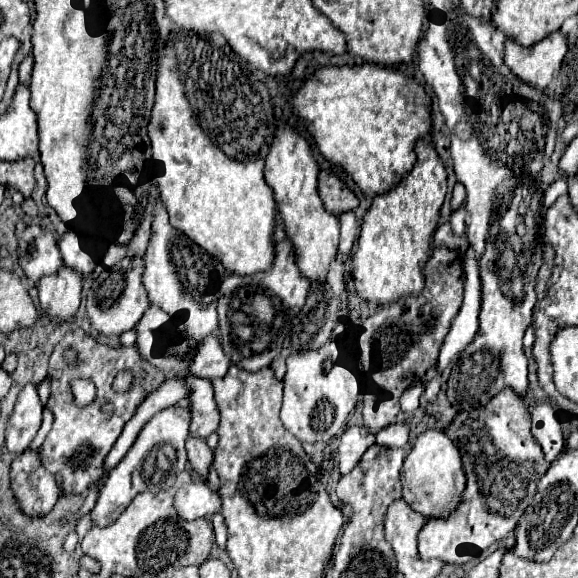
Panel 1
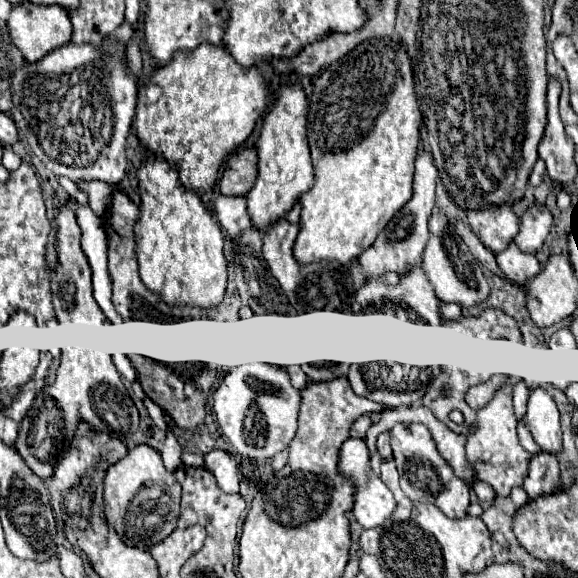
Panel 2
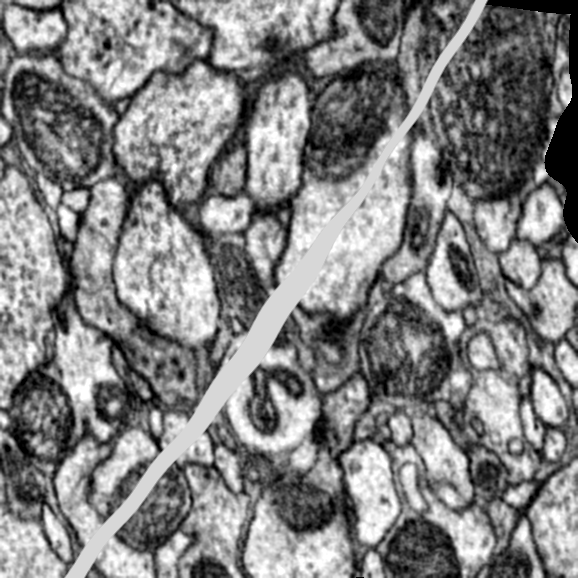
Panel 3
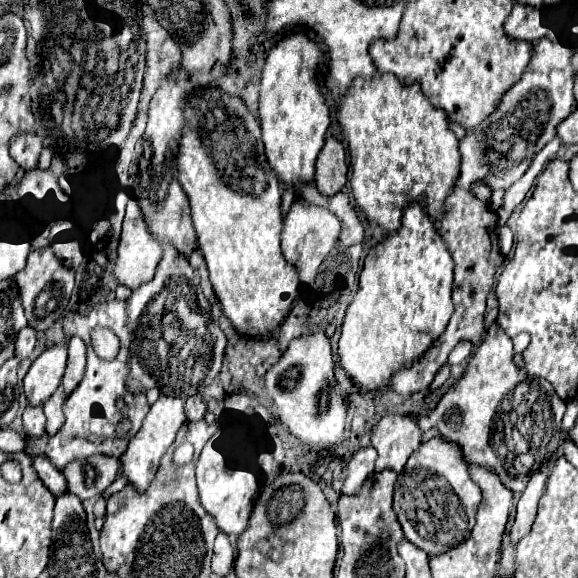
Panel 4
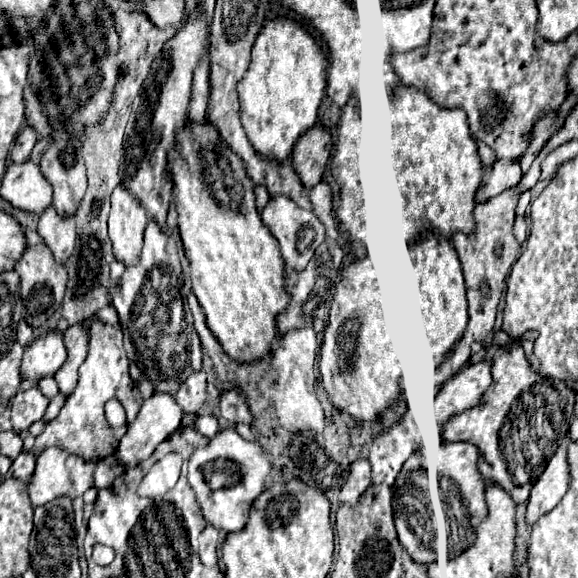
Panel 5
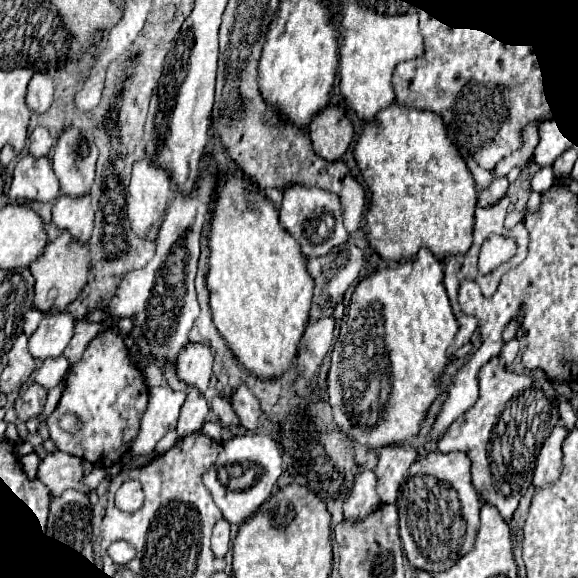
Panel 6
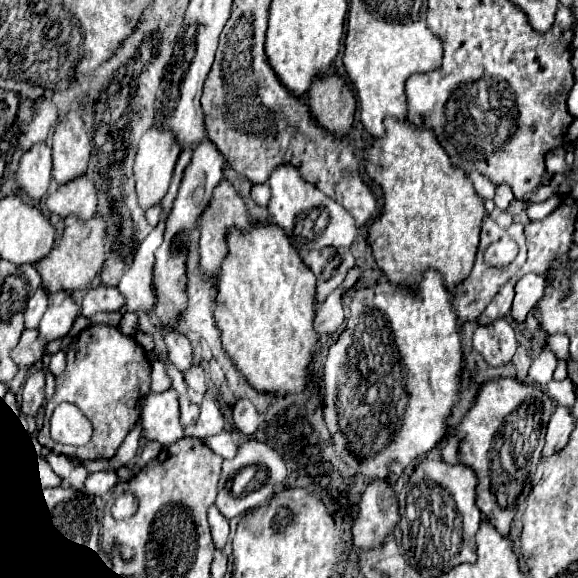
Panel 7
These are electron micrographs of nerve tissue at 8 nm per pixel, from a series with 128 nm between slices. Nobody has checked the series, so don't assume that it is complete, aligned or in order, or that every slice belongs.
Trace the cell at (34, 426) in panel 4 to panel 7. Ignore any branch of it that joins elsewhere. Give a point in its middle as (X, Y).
(34, 393)

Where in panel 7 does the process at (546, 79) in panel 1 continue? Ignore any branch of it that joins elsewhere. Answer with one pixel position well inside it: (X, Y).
(540, 5)

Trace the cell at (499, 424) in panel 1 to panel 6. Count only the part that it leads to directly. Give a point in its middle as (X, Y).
(488, 573)

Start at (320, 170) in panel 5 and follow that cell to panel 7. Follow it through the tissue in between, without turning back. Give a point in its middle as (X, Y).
(331, 104)

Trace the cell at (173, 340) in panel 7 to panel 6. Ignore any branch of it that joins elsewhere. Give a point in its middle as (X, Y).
(196, 362)

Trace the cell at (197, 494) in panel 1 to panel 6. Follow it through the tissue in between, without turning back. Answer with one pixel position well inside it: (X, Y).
(255, 461)

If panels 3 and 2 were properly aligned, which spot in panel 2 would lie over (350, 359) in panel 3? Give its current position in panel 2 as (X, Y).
(339, 371)

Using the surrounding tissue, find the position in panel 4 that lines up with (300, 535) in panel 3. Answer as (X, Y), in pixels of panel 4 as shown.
(286, 528)

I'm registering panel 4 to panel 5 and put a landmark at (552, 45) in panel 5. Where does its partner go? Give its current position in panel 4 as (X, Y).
(523, 48)

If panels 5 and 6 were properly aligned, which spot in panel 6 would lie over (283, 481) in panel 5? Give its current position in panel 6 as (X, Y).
(286, 481)

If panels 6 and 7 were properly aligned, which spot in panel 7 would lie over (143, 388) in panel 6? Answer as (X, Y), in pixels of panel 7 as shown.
(143, 388)

